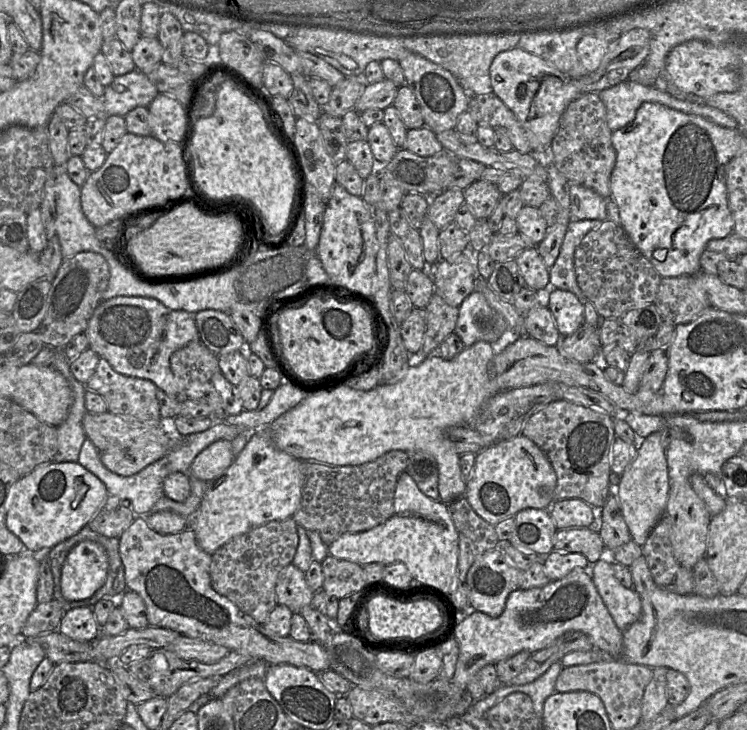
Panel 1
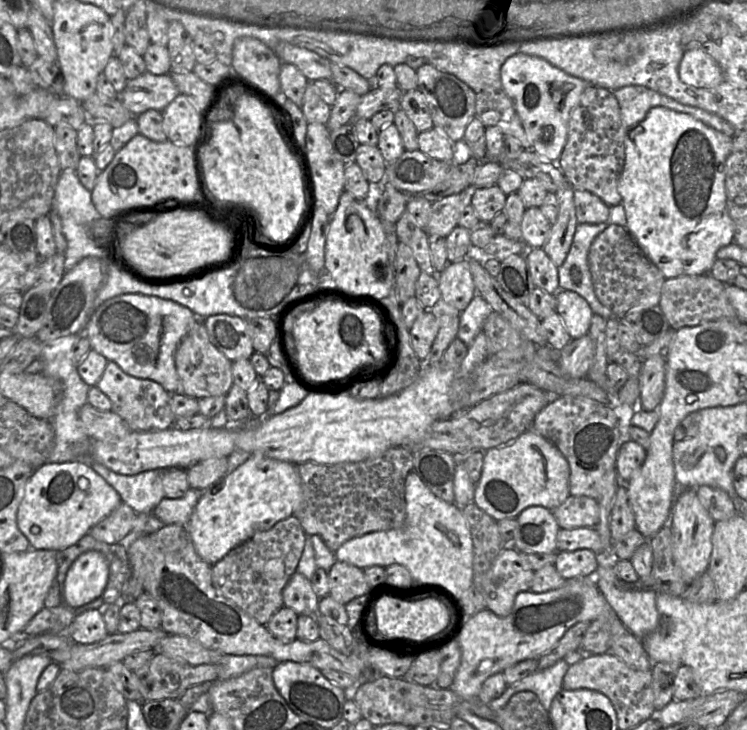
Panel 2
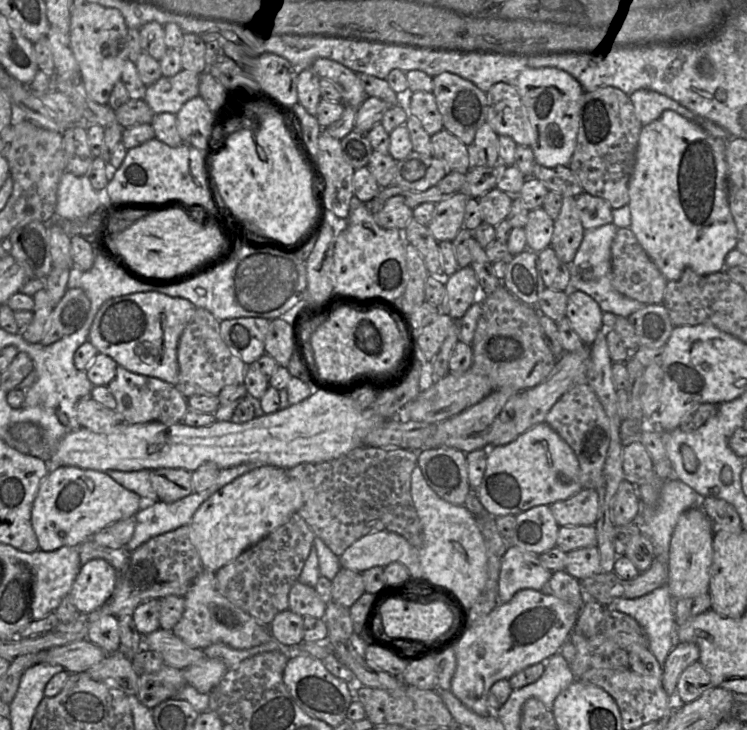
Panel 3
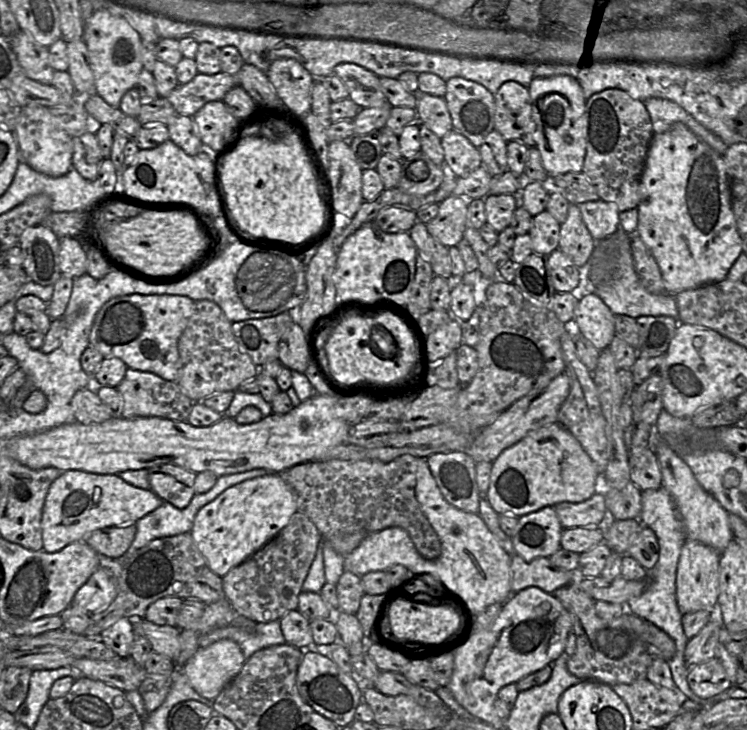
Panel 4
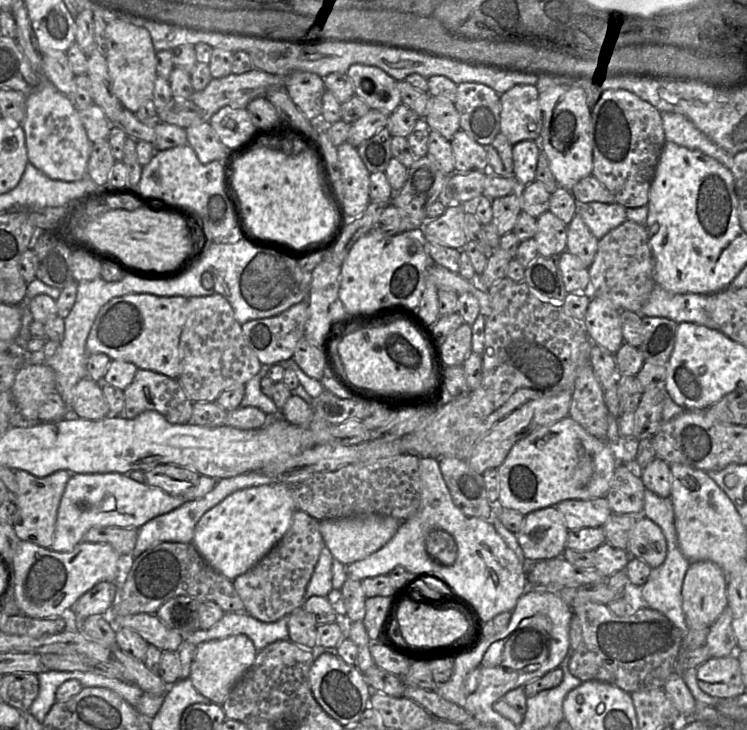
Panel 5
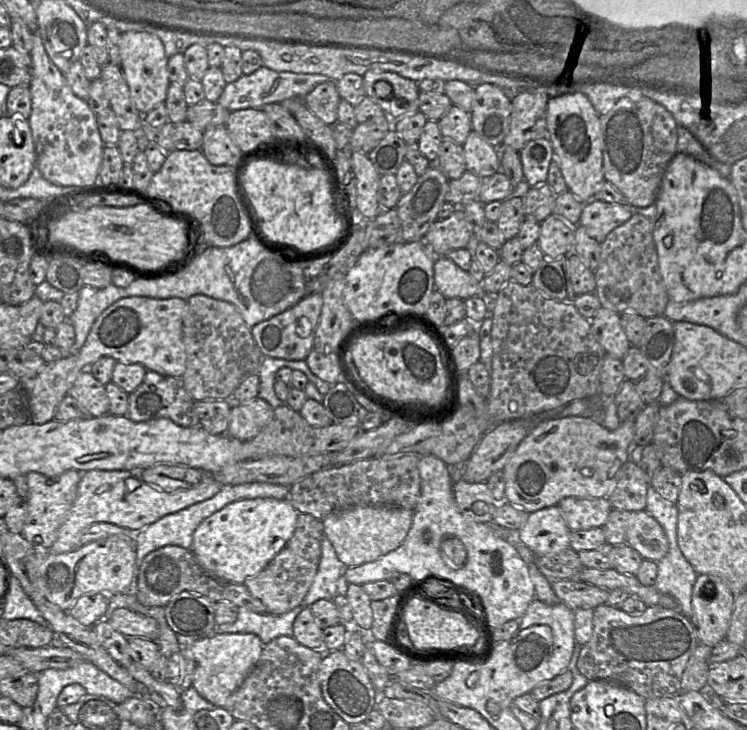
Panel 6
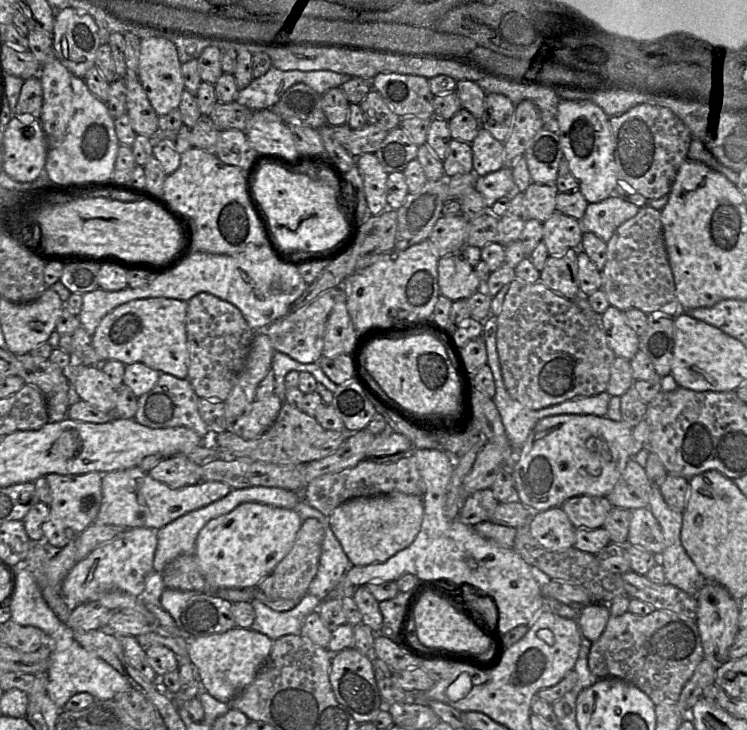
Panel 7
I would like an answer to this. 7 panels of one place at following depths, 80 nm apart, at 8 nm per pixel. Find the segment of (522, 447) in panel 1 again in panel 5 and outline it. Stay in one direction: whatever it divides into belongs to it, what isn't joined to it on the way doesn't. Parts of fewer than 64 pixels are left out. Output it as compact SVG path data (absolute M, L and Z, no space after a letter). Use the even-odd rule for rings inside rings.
M569 416L533 430L511 448L503 463L497 468L500 480L499 506L527 515L538 509L556 506L564 500L605 497L619 465L615 456L615 446L616 443L589 434Z

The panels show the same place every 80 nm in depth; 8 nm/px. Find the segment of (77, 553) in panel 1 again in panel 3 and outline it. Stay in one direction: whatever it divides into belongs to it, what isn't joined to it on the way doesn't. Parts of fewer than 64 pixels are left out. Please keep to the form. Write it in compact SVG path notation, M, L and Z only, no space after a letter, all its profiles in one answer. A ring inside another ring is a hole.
M91 559L80 568L69 596L81 613L102 607L112 596L117 584L117 572L105 559Z

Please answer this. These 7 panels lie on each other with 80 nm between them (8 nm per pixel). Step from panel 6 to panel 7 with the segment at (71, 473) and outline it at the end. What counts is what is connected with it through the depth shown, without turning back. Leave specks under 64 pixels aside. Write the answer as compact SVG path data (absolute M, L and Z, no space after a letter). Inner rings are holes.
M104 473L48 474L44 476L50 489L48 520L42 525L43 541L49 546L61 549L72 542L96 520L103 501L102 477Z

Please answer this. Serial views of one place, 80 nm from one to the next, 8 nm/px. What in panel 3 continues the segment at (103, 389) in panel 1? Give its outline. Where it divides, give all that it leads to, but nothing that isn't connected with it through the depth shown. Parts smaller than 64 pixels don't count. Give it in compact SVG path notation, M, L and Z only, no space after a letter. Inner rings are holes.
M122 366L116 368L114 379L107 385L116 400L116 411L122 416L123 422L142 424L160 422L167 425L181 423L188 411L187 398L177 386L158 378L132 373Z

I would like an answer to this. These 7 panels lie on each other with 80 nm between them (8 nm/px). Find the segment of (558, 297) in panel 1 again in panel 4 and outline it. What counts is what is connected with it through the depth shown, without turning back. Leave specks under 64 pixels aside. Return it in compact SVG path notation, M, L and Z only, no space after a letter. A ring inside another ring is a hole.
M587 294L579 299L573 320L580 334L603 350L616 335L614 315L601 298Z

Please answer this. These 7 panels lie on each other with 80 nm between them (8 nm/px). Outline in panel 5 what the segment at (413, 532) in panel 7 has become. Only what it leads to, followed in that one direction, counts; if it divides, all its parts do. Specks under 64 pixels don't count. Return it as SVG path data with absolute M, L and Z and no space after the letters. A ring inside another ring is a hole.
M383 515L355 516L320 521L324 545L344 565L362 560L387 544L396 534L402 520Z

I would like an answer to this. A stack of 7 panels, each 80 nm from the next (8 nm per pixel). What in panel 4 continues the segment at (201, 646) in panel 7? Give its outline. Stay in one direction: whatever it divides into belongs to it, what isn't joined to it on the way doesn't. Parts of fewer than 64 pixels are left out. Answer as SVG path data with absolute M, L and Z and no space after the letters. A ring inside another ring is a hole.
M222 639L199 647L186 662L182 672L193 689L211 702L240 672L246 659L237 642Z

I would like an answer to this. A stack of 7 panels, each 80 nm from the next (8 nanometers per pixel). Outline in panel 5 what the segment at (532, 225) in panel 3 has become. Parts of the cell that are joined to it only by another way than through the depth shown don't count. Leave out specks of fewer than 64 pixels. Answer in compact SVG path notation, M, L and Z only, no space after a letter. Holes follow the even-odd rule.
M546 211L537 219L537 231L533 239L537 244L539 255L543 257L558 257L566 251L567 224Z

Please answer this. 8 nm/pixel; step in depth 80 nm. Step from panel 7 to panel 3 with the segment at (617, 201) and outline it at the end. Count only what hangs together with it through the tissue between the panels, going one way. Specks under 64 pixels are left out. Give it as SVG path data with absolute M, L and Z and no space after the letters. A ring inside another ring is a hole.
M583 192L575 197L575 202L585 230L598 228L612 222L612 208L606 200Z

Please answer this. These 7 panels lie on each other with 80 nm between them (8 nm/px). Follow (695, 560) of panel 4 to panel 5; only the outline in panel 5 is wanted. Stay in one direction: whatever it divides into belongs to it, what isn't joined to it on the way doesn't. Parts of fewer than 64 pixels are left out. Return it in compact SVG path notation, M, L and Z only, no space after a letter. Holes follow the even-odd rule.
M710 561L690 563L682 586L688 628L709 628L728 608L725 573Z

